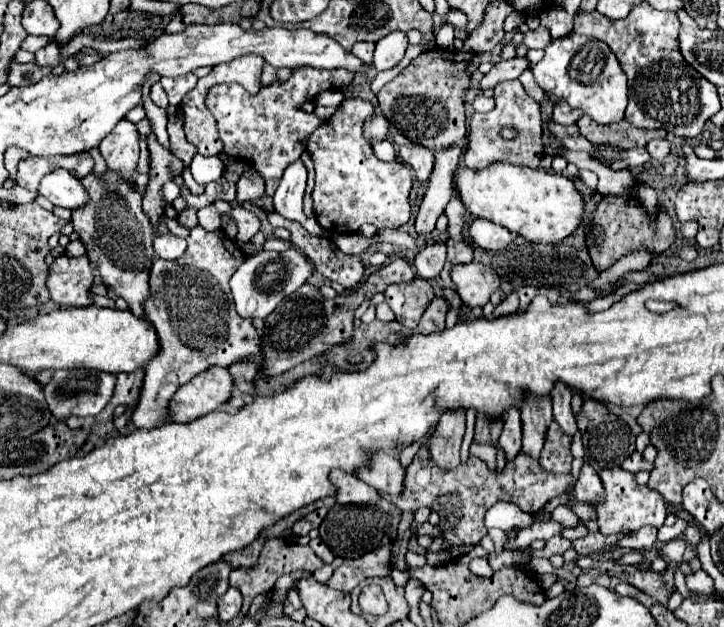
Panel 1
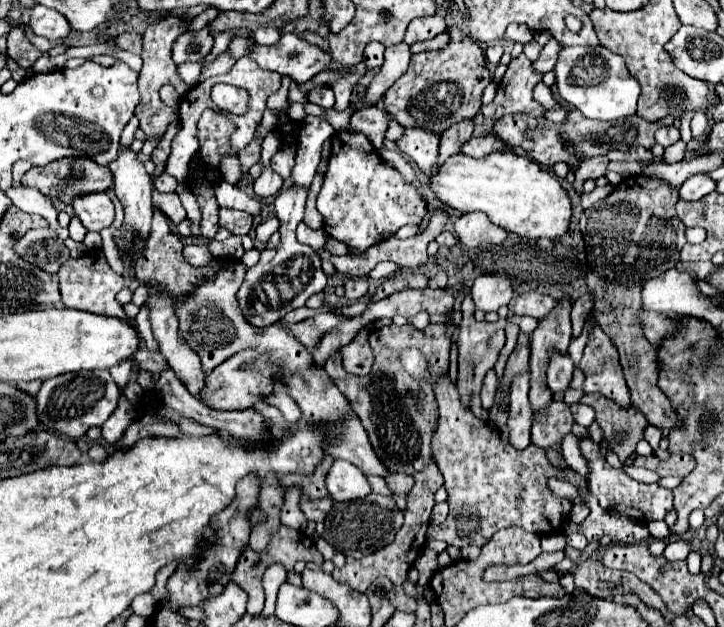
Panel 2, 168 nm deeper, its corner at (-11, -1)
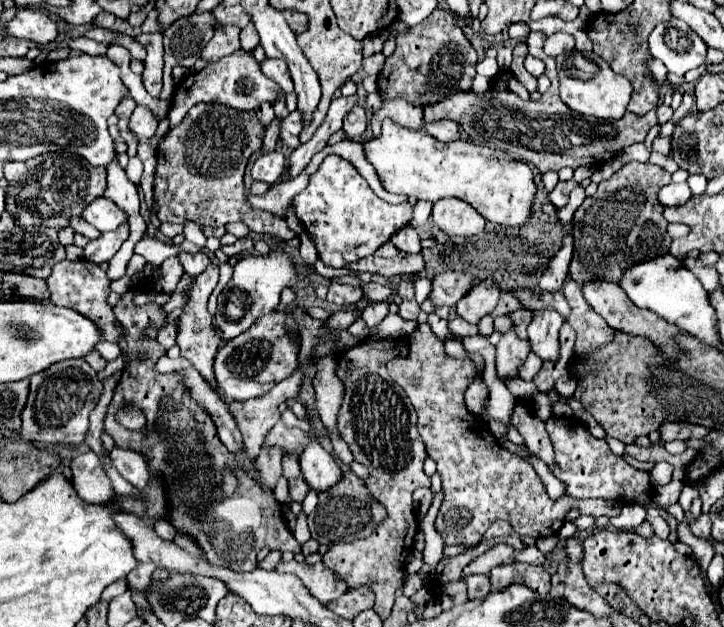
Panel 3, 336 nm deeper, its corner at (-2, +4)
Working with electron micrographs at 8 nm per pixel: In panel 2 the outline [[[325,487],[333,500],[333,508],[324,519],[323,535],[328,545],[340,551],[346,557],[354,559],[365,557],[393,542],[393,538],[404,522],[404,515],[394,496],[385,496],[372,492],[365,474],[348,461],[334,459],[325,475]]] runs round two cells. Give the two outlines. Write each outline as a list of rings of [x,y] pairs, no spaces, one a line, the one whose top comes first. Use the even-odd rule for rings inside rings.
[[[334,459],[325,475],[325,487],[333,502],[361,499],[372,493],[365,474],[348,461]]]
[[[375,492],[361,498],[345,502],[334,502],[333,508],[324,519],[323,535],[328,545],[335,551],[340,551],[346,557],[354,559],[365,557],[374,553],[376,549],[382,549],[384,545],[393,542],[393,538],[404,522],[404,515],[394,496],[385,496]]]

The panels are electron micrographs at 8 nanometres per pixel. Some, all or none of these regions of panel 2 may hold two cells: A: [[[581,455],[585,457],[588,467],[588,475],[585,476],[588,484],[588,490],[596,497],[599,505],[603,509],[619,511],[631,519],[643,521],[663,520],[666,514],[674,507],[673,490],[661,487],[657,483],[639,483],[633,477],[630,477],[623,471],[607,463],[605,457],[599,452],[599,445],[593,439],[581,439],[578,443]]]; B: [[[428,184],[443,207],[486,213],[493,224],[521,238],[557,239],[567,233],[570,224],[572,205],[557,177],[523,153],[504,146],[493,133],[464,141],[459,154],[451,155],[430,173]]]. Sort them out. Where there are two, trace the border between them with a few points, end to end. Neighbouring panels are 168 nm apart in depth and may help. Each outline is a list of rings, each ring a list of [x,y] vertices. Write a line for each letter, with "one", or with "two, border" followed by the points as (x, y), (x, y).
A: one
B: two, border (512, 150), (490, 152), (480, 158), (460, 152)

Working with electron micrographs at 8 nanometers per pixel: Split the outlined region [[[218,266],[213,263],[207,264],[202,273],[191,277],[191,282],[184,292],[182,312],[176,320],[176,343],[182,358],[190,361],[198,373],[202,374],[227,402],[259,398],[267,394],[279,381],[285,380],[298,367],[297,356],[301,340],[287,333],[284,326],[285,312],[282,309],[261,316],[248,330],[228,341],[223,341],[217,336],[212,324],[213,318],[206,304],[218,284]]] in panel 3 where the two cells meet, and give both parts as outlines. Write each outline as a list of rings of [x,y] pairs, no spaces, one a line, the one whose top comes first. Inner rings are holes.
[[[207,264],[207,268],[198,276],[191,277],[186,291],[184,292],[185,301],[183,303],[182,312],[179,313],[176,324],[178,324],[178,332],[176,336],[176,343],[181,350],[182,358],[190,361],[194,368],[198,370],[199,374],[204,376],[204,379],[210,383],[212,388],[215,387],[215,380],[213,380],[213,364],[214,357],[216,357],[218,347],[223,343],[223,339],[217,336],[214,330],[213,318],[206,308],[209,296],[218,284],[219,268],[218,264]]]
[[[284,310],[271,312],[270,315],[261,316],[242,334],[223,341],[218,347],[214,357],[213,380],[217,391],[227,402],[259,398],[298,367],[297,356],[301,340],[287,333],[284,321]]]

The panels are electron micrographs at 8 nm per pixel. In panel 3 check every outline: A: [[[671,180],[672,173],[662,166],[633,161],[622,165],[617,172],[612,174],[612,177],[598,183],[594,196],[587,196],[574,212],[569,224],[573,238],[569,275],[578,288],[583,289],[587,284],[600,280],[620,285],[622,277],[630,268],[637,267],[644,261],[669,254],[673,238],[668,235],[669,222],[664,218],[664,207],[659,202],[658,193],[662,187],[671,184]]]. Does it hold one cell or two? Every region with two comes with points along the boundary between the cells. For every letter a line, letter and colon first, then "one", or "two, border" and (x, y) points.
A: one

